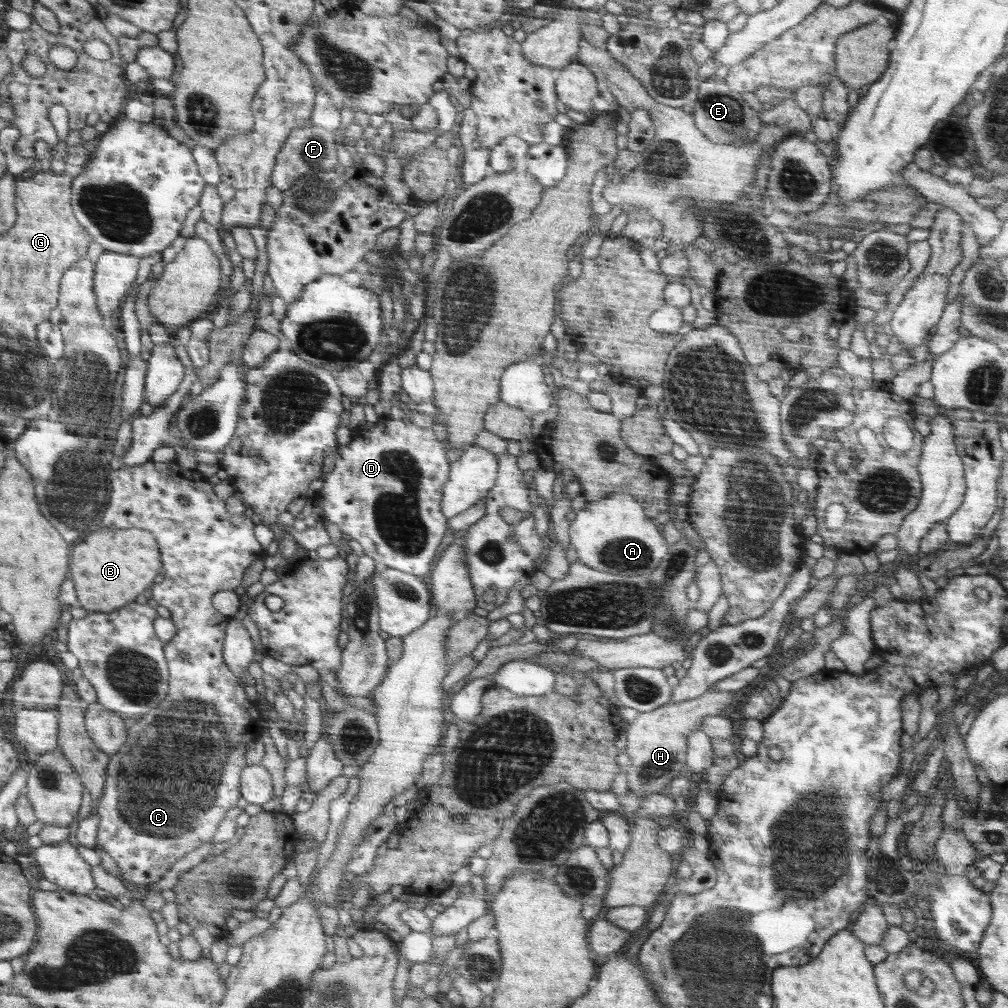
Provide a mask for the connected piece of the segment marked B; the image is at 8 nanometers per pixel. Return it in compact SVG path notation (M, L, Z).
M104 529L92 534L84 544L76 546L72 576L78 588L78 596L82 600L82 608L94 613L112 613L133 604L148 588L152 589L161 579L162 568L165 568L163 552L157 535L153 532L142 529Z

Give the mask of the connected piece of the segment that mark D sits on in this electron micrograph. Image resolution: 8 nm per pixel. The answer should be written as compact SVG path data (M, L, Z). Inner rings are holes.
M380 419L371 429L368 427L356 428L352 431L351 441L343 446L338 452L336 462L334 462L334 470L323 479L323 486L319 490L315 503L320 505L323 510L322 522L334 522L343 534L348 534L352 539L357 540L364 554L373 558L378 567L395 568L396 570L406 571L414 574L414 576L424 576L430 572L430 564L434 562L436 550L446 534L446 521L448 518L442 514L441 502L444 500L444 486L448 484L448 460L444 462L444 448L442 442L436 440L436 434L432 432L432 428L416 426L416 424L406 419Z

